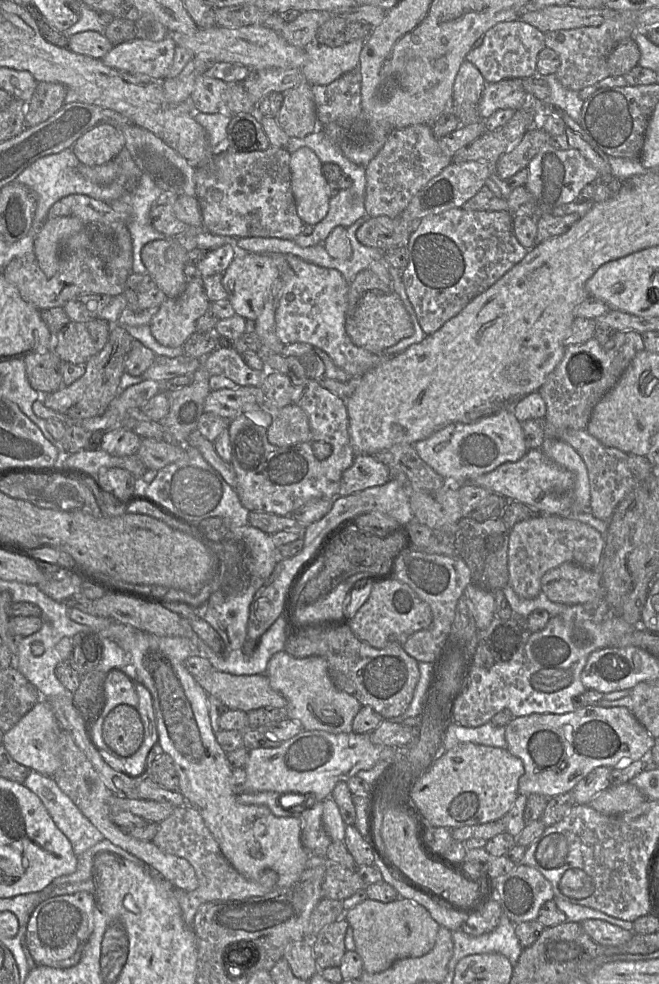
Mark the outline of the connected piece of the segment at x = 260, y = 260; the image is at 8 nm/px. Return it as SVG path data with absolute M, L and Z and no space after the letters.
M238 252L222 275L222 284L235 313L245 319L256 321L280 272L269 255Z

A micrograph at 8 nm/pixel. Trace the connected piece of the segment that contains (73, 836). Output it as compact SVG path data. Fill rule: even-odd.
M30 771L22 785L39 797L56 826L70 841L76 856L105 839L52 777Z

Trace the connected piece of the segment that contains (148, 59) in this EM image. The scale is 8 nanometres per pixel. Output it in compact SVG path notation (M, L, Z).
M170 35L159 42L133 39L114 46L101 60L117 71L164 80L173 64L176 44Z

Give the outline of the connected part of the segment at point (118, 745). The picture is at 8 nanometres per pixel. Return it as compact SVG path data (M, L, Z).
M127 704L117 705L106 716L102 727L107 746L121 757L135 754L144 739L144 726L138 709Z

